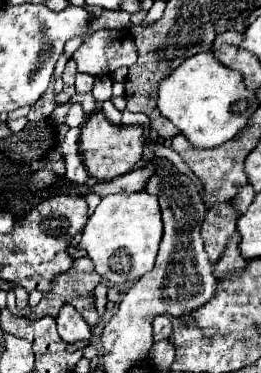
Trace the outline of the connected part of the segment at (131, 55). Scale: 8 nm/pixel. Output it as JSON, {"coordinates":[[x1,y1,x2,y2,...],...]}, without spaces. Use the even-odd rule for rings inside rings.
{"coordinates":[[100,30,88,36,72,58,78,64,78,72,100,76,112,74,122,66,136,64,138,52,128,32]]}

